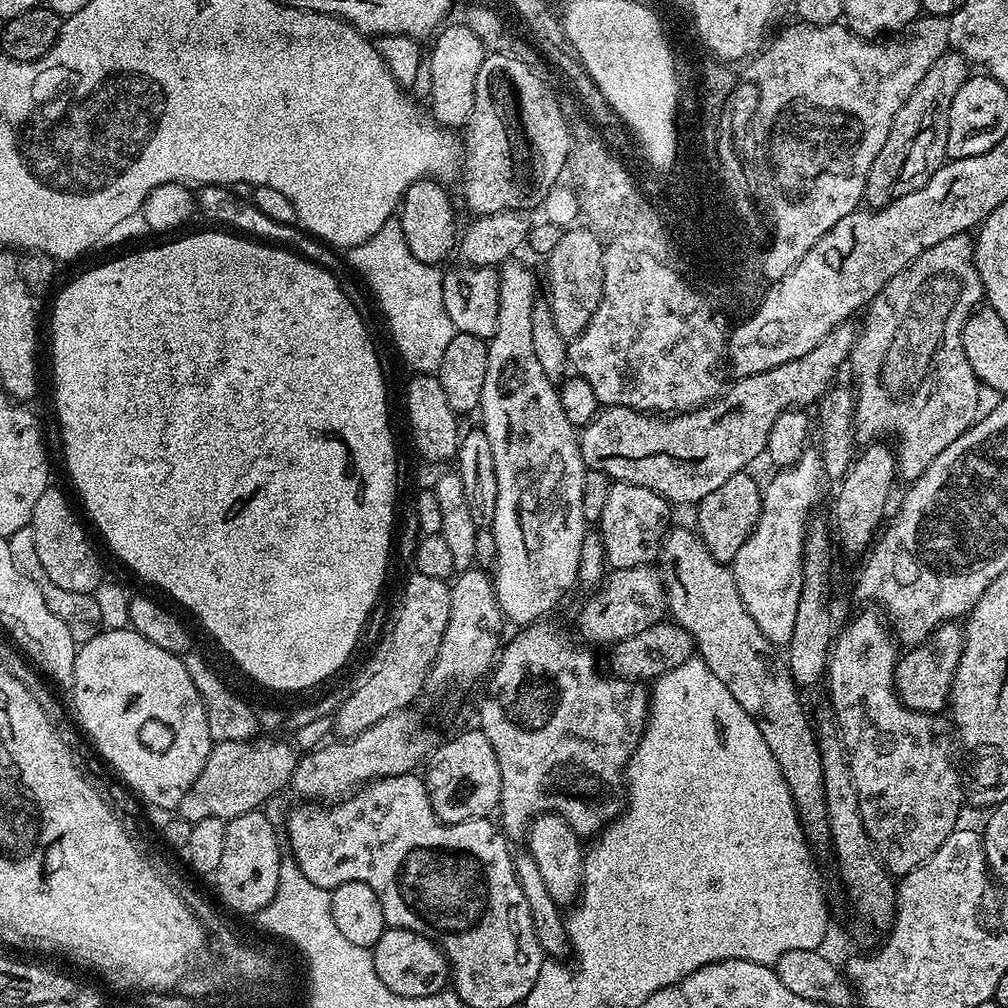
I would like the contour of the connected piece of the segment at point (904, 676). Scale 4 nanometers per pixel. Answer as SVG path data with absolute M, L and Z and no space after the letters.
M956 622L940 624L921 644L911 645L908 652L899 657L894 670L895 693L900 703L915 712L940 714L949 707L954 674L962 658L966 637Z

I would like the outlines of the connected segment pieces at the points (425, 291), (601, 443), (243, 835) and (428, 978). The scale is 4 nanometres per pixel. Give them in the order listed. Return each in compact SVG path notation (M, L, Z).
M399 219L387 220L366 242L347 249L346 264L353 268L364 279L364 284L376 295L380 303L380 312L388 323L388 332L400 351L400 356L413 369L416 374L436 374L442 366L442 354L446 354L446 346L450 346L450 338L457 334L456 328L450 322L450 314L446 314L446 302L444 301L444 272L437 265L427 264L414 254L410 254L410 245L406 242L406 234L402 234L402 226Z
M845 322L838 325L834 330L830 330L830 334L826 334L826 338L822 338L822 342L818 342L818 346L814 346L814 350L810 350L810 354L802 354L802 358L794 358L790 362L786 362L782 366L774 366L774 370L766 370L762 374L754 374L753 376L742 376L735 381L736 385L732 389L725 391L723 395L712 401L710 404L704 405L703 408L698 408L694 412L687 414L649 414L647 412L636 412L633 408L609 408L605 407L600 410L593 420L586 426L579 429L578 435L580 438L580 453L584 459L585 469L593 468L599 472L605 472L609 480L619 482L622 484L633 484L634 486L642 486L654 490L660 496L665 496L673 505L700 503L702 498L706 498L706 494L711 494L714 490L718 490L718 486L722 486L722 482L726 482L726 478L734 478L734 474L745 471L749 466L755 462L759 456L765 455L768 447L768 439L770 438L770 426L774 426L774 420L780 414L789 410L804 410L809 406L807 404L815 405L820 397L833 387L836 376L836 371L840 367L849 363L852 348L856 344L856 337L858 335L857 325L852 322Z
M263 811L247 812L226 823L226 843L222 859L214 874L216 892L232 912L241 912L248 918L255 917L274 897L280 883L278 866L282 859L282 840L276 837L276 828L263 816Z
M385 927L382 938L371 949L374 970L382 982L394 994L422 998L435 992L445 991L450 980L450 965L435 940L428 940L422 934L414 934L405 928Z

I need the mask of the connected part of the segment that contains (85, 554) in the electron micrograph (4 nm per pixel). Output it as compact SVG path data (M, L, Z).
M49 486L34 502L34 514L30 525L34 534L34 550L38 550L38 562L42 562L46 574L62 590L74 590L74 594L92 594L105 579L100 569L100 556L94 545L88 541L89 529L80 525L76 512L64 492L56 486Z

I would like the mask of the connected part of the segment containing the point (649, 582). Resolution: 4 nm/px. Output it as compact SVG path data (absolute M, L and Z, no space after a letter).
M653 565L612 568L603 583L593 592L596 593L581 606L576 616L576 628L581 636L579 639L588 646L611 646L634 634L642 634L650 626L661 623L667 611L664 584Z

